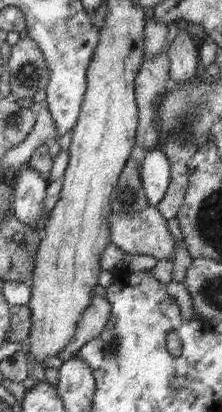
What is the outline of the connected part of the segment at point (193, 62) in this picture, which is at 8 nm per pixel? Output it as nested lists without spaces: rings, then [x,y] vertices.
[[[183,25],[178,31],[176,39],[170,43],[170,49],[166,55],[170,59],[170,78],[174,83],[182,83],[182,81],[192,79],[201,69],[199,50]]]

